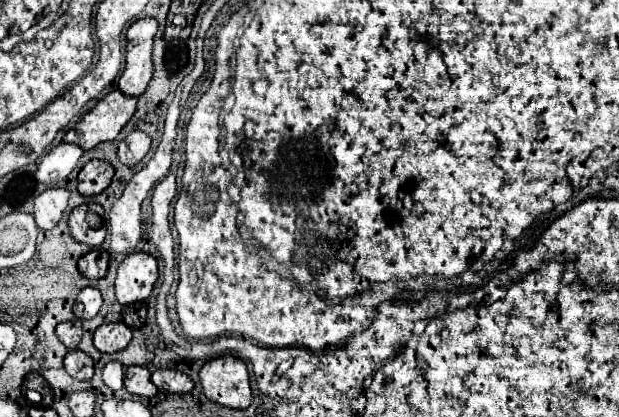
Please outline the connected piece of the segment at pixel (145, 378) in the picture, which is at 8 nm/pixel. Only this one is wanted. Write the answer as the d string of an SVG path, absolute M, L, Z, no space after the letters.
M127 366L125 368L125 390L135 396L155 396L157 388L151 382L151 372L143 366Z

